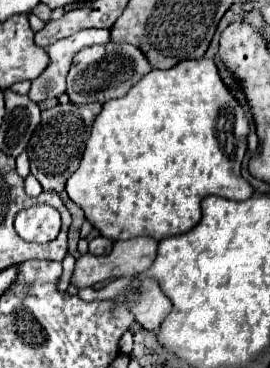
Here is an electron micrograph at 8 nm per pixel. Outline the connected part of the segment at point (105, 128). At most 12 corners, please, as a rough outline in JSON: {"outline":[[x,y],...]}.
{"outline":[[214,59],[104,103],[66,193],[108,239],[244,201],[252,121]]}

